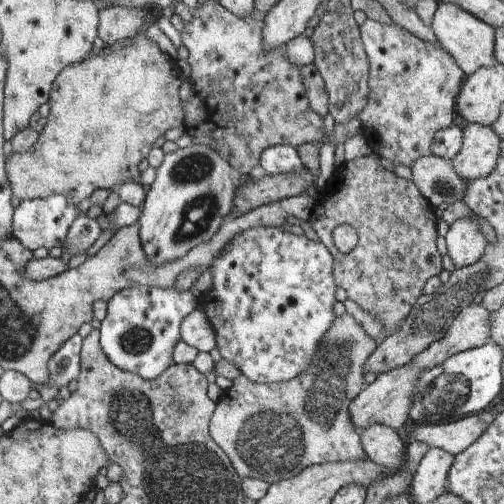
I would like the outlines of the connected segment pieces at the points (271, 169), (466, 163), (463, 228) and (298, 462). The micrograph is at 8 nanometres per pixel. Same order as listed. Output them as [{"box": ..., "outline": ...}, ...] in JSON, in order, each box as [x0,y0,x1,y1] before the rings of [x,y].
[{"box":[260,144,306,174],"outline":[[[282,144],[269,147],[262,152],[260,163],[268,174],[292,174],[304,172],[306,167],[300,161],[296,147]]]},{"box":[452,123,502,183],"outline":[[[468,123],[463,129],[462,146],[452,159],[456,174],[468,183],[486,178],[497,168],[502,142],[492,125]]]},{"box":[445,218,489,268],"outline":[[[460,218],[449,224],[445,236],[448,256],[455,268],[464,268],[478,262],[485,255],[489,242],[476,220]]]},{"box":[211,313,377,486],"outline":[[[345,313],[334,323],[332,334],[324,341],[318,360],[309,370],[289,383],[256,384],[240,375],[232,387],[220,395],[217,411],[214,412],[211,425],[212,437],[229,455],[233,467],[242,478],[255,478],[267,481],[270,486],[279,480],[296,476],[306,467],[325,462],[366,460],[368,458],[361,435],[353,425],[349,413],[349,404],[356,399],[365,383],[365,363],[377,350],[377,345],[369,333]]]}]

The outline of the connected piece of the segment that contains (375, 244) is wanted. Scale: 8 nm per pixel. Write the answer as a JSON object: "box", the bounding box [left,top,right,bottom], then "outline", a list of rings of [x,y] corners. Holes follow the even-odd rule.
{"box":[309,154,440,335],"outline":[[[367,154],[351,161],[345,161],[337,168],[335,174],[325,188],[318,193],[309,222],[326,244],[326,248],[334,254],[334,276],[337,284],[346,290],[346,296],[382,320],[386,326],[386,334],[394,335],[424,292],[425,284],[434,275],[440,274],[440,254],[436,250],[436,218],[422,196],[421,190],[411,179],[404,179],[386,170],[379,164],[379,156]],[[350,224],[356,230],[358,242],[356,248],[348,254],[342,254],[333,240],[332,233],[337,226]]]}

